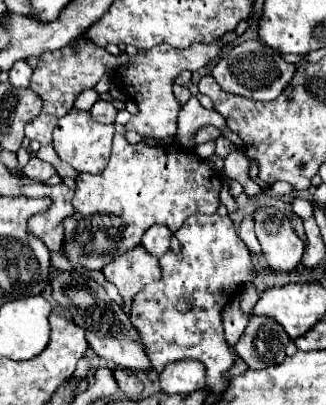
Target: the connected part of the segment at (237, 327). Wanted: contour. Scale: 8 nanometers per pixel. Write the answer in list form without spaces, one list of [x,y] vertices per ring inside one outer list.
[[[233,299],[225,307],[225,311],[223,311],[223,325],[225,325],[225,337],[229,341],[229,347],[233,347],[237,343],[237,339],[241,337],[245,325],[247,325],[247,317],[243,315],[237,299]]]

